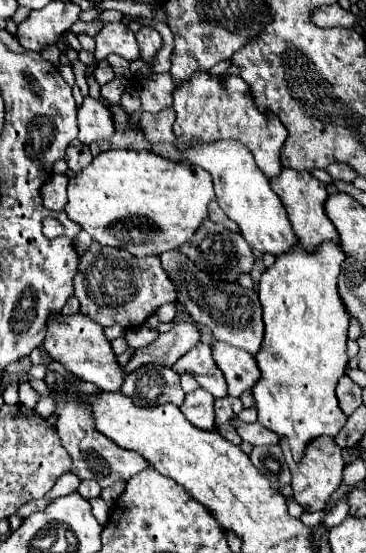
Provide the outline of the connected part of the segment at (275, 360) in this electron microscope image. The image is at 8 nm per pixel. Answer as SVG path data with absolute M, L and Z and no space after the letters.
M296 245L296 249L288 255L280 255L272 267L262 273L260 279L260 303L264 307L264 339L262 347L256 353L256 363L260 369L260 379L254 385L252 393L258 409L258 423L280 439L286 437L290 449L294 453L294 461L304 457L306 445L320 437L330 435L336 437L346 423L346 415L338 407L336 385L344 375L348 365L346 355L346 331L350 323L350 315L338 293L338 275L340 265L344 261L344 253L340 245L320 245L320 249L310 255Z

